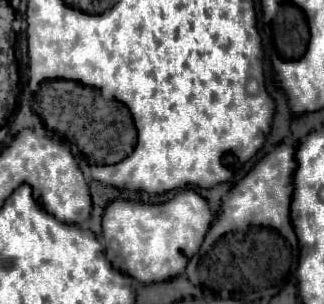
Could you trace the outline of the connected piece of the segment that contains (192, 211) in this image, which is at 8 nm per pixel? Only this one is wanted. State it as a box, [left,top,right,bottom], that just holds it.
[103,190,213,282]

